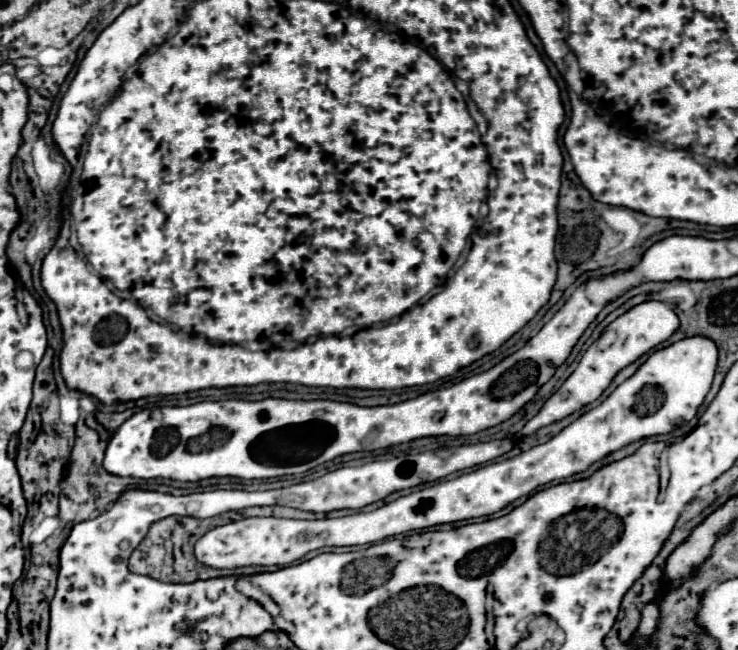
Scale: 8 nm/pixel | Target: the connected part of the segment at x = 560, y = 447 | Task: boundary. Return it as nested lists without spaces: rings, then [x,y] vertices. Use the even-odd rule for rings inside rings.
[[[685,338],[679,340],[667,348],[657,350],[655,354],[649,356],[649,360],[621,386],[617,386],[607,400],[603,400],[597,408],[585,412],[579,416],[573,424],[563,428],[557,436],[553,436],[549,442],[539,444],[527,452],[521,452],[509,460],[495,462],[481,466],[473,472],[467,472],[463,476],[457,476],[453,480],[445,480],[439,484],[433,484],[423,490],[415,490],[407,496],[401,496],[389,504],[383,504],[377,510],[371,512],[359,512],[351,514],[345,518],[335,518],[335,520],[285,520],[285,518],[245,518],[239,522],[231,522],[225,526],[219,526],[211,532],[207,532],[199,542],[195,544],[195,556],[199,562],[211,568],[241,568],[241,566],[287,566],[299,558],[303,558],[307,552],[317,550],[321,546],[355,546],[355,544],[375,544],[379,540],[405,534],[411,530],[423,530],[431,528],[437,524],[449,524],[449,522],[459,522],[459,520],[469,520],[469,518],[481,518],[495,514],[503,510],[507,504],[521,496],[529,496],[535,492],[539,486],[549,484],[553,480],[563,480],[569,476],[575,476],[579,472],[585,472],[593,462],[603,460],[611,452],[617,452],[637,440],[659,436],[659,434],[669,434],[681,420],[689,422],[697,414],[699,406],[703,404],[717,366],[717,350],[715,342],[707,342],[707,338]]]

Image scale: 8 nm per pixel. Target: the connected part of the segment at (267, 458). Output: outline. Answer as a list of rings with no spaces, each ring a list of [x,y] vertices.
[[[579,286],[563,308],[517,352],[487,372],[475,374],[449,388],[421,394],[393,406],[361,408],[331,400],[279,400],[261,402],[223,400],[193,406],[153,406],[133,414],[113,434],[103,466],[115,476],[171,478],[199,482],[211,476],[233,476],[243,480],[304,475],[307,470],[335,456],[387,446],[430,436],[465,436],[509,420],[525,406],[539,388],[567,360],[585,328],[603,306],[593,304]]]

